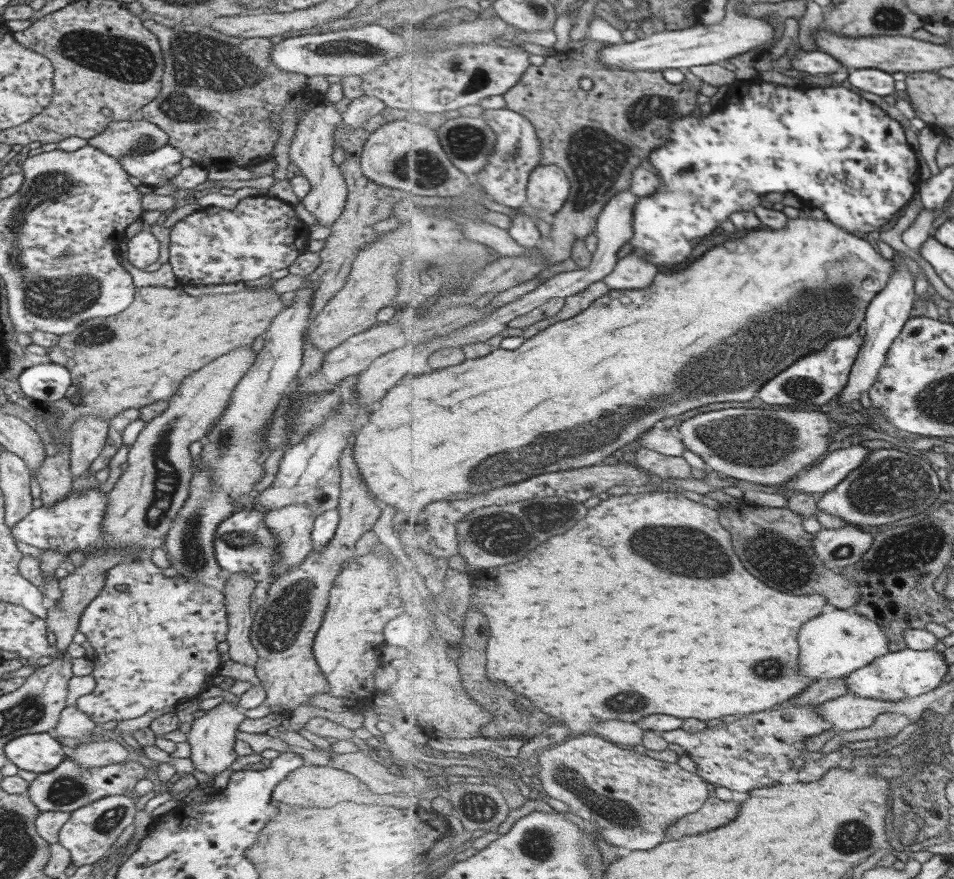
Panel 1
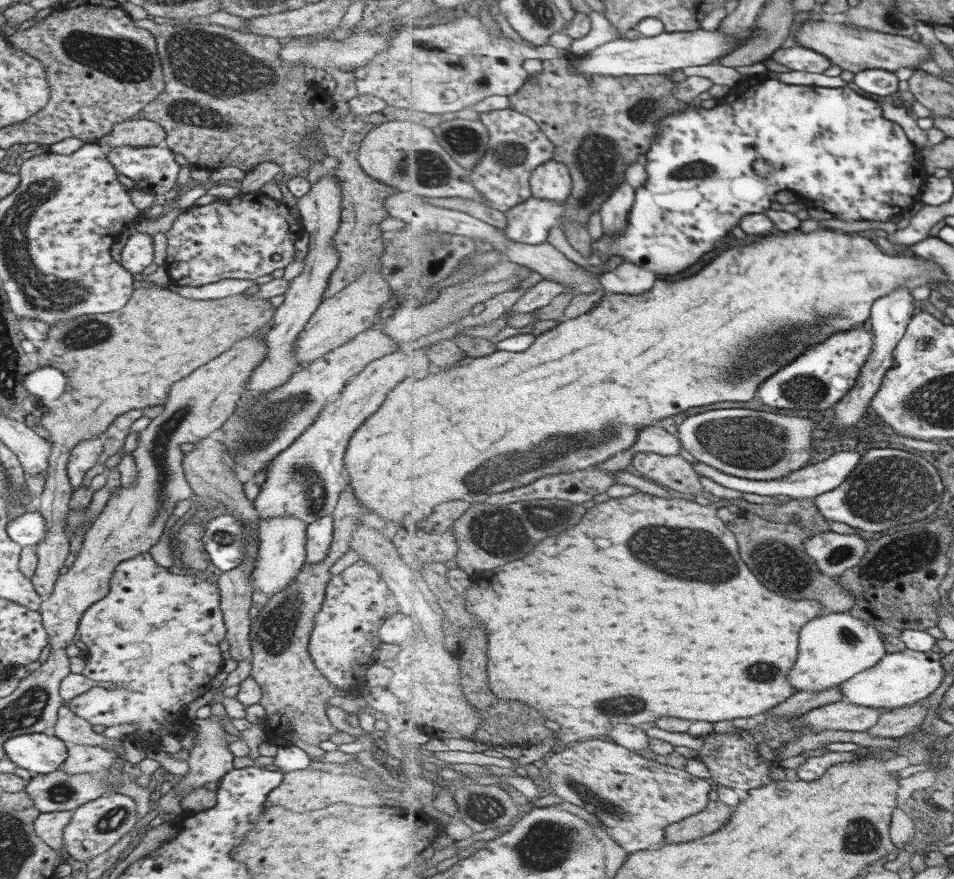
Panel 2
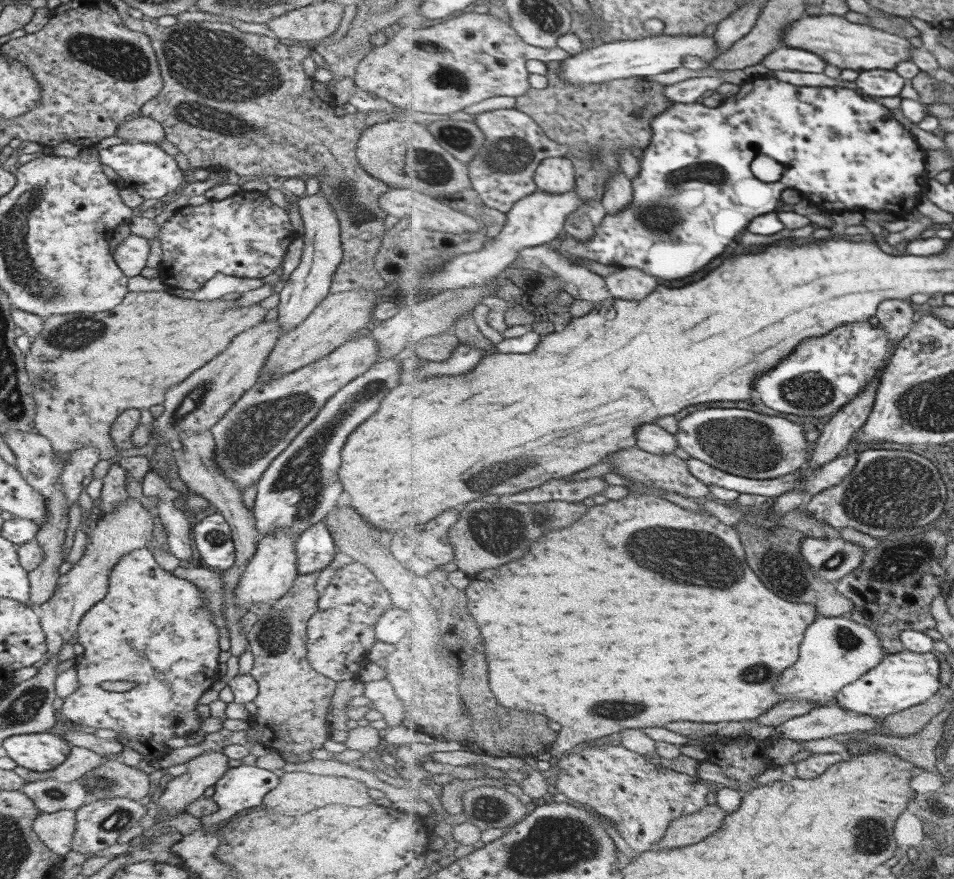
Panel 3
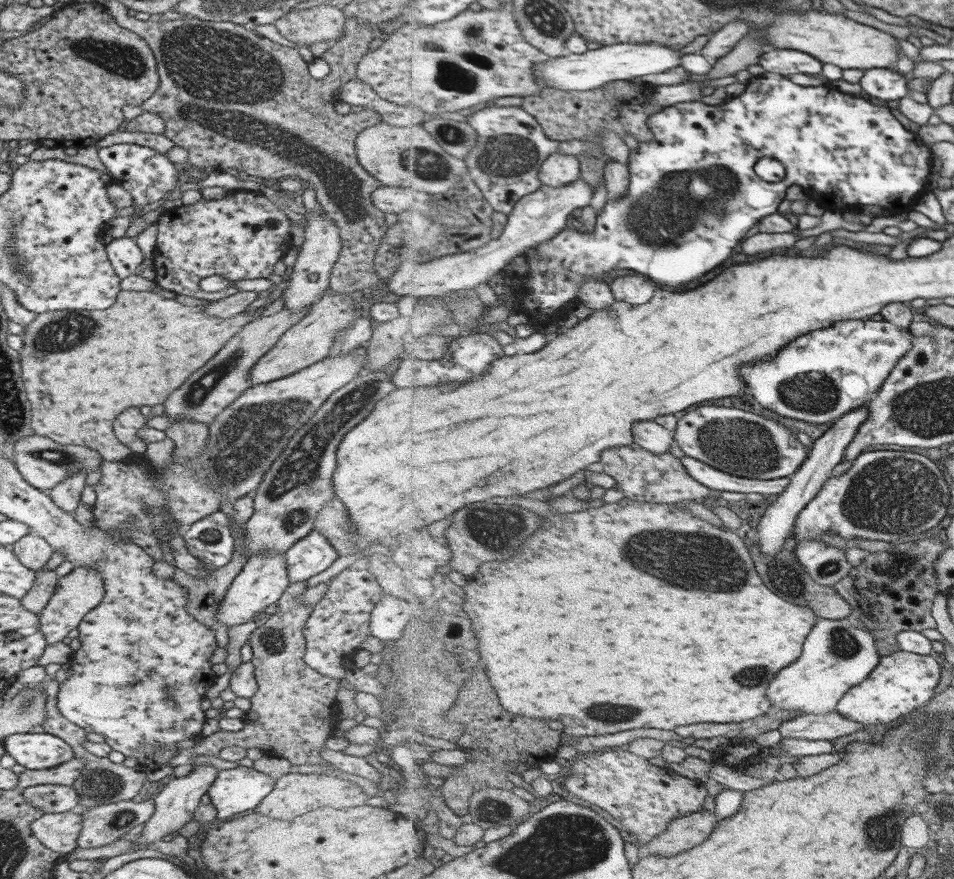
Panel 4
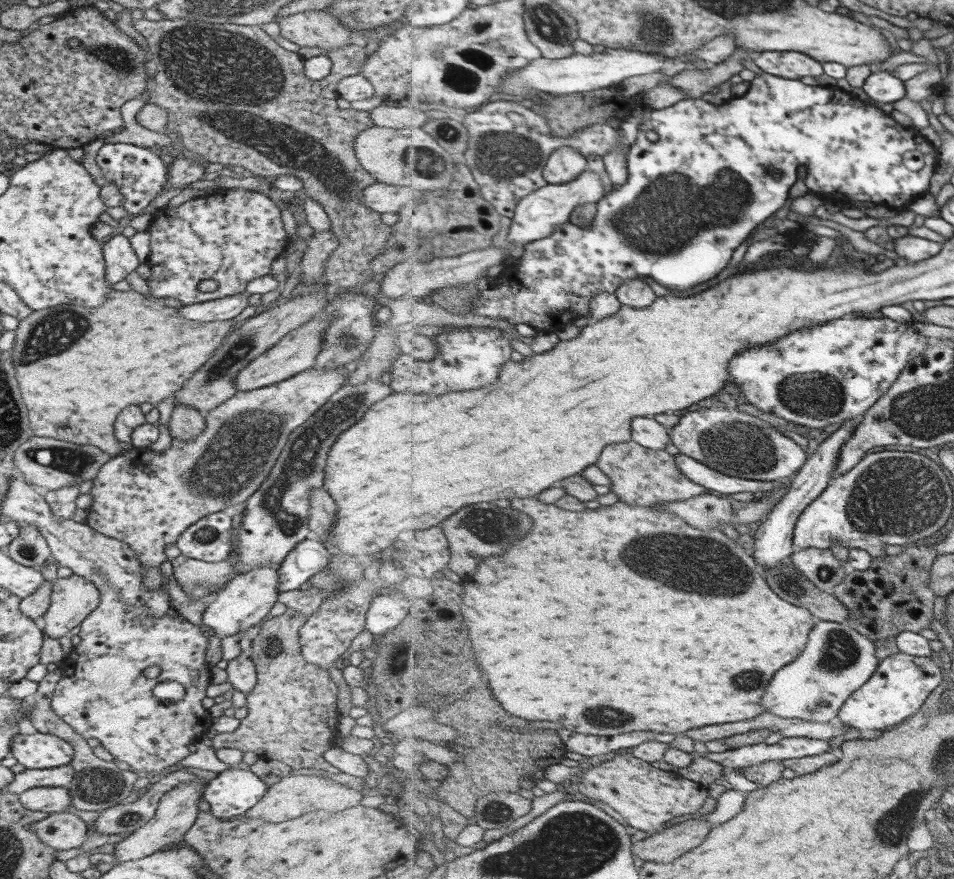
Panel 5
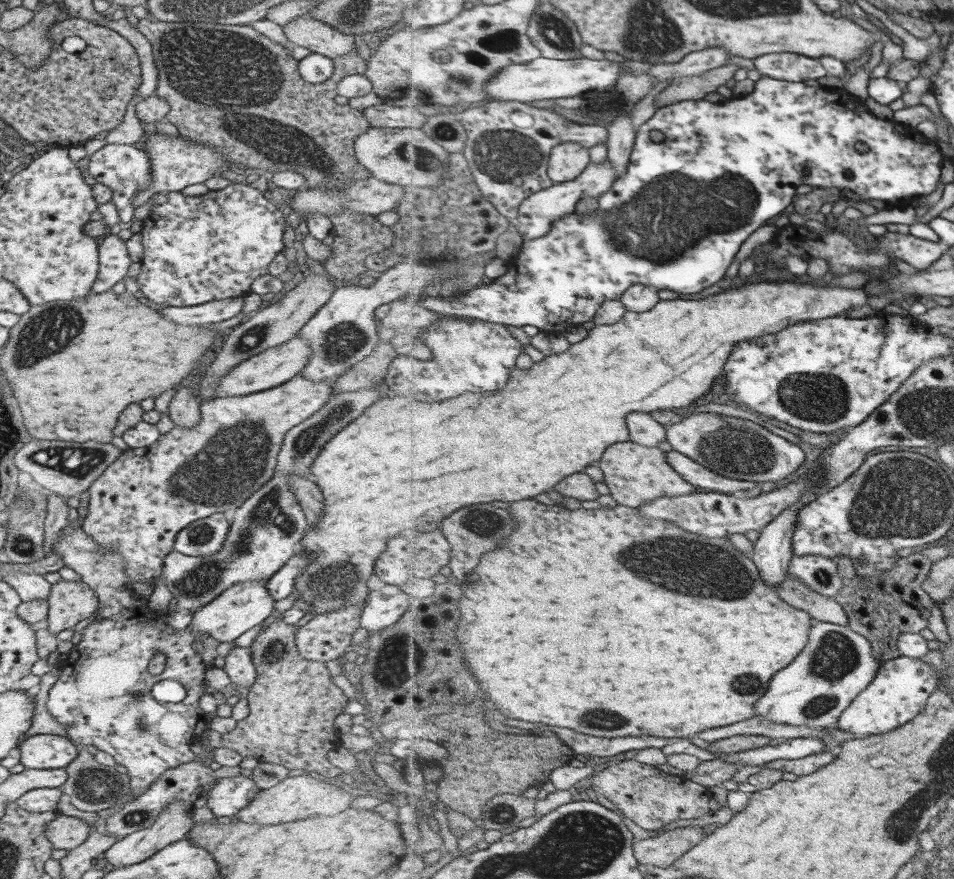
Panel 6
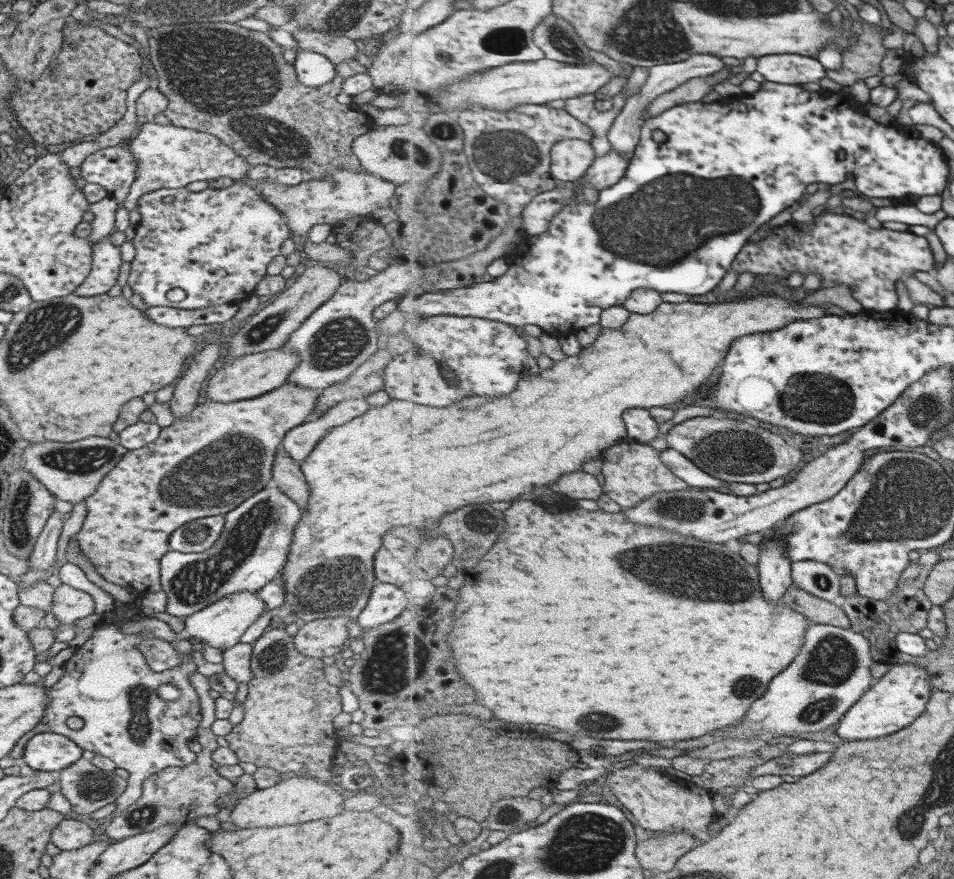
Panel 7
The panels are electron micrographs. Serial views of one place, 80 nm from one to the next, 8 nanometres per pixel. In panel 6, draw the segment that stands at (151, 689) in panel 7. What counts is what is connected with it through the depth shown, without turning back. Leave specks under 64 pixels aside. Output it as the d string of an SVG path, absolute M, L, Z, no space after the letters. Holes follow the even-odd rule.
M69 525L63 528L60 538L53 544L53 550L62 556L65 566L75 570L83 582L98 595L100 610L96 619L81 631L83 639L80 643L74 645L67 657L59 663L60 674L51 686L47 710L56 723L66 726L66 735L72 741L76 741L84 748L94 745L99 751L108 752L116 764L128 769L129 794L133 794L130 798L132 801L170 768L198 759L190 745L198 740L211 721L210 716L200 709L200 697L206 688L205 663L192 647L195 637L190 633L190 628L175 630L178 635L162 633L158 628L156 621L163 618L164 612L150 608L149 597L141 596L131 589L123 571L124 559L117 552L99 548L97 542L90 538L82 527L72 529ZM156 653L164 653L167 660L165 669L159 675L153 675L147 669L150 659ZM166 679L176 680L184 686L187 697L182 702L160 703L152 696L153 686Z

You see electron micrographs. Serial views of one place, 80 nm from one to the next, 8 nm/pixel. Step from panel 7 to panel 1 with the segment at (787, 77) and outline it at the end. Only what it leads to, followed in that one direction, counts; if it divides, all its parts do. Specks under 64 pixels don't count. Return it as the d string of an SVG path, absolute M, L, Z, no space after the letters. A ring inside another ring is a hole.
M800 49L791 60L792 68L802 70L812 75L816 74L832 74L849 70L843 62L836 60L834 56L828 54L826 51L806 51Z

